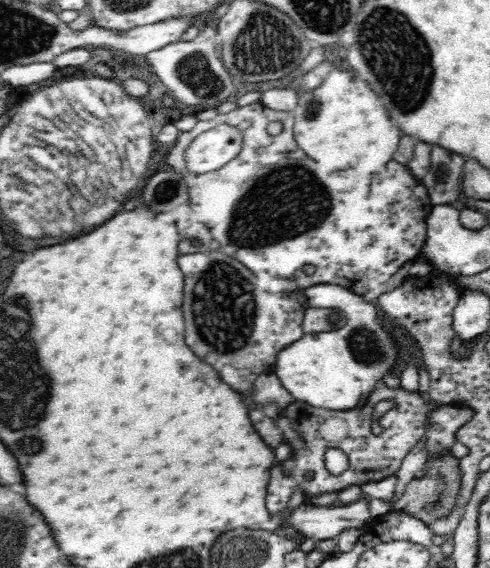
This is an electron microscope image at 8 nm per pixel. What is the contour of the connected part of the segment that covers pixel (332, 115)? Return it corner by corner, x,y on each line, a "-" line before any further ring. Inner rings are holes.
333,68
325,81
317,81
313,89
302,89
295,110
295,140
309,155
327,169
355,169
361,175
377,173
393,159
403,133
393,125
379,95
353,69
344,72
-
333,149
333,161
331,161

